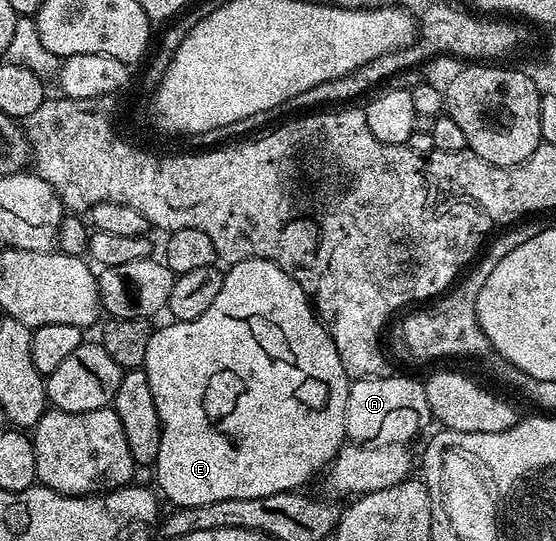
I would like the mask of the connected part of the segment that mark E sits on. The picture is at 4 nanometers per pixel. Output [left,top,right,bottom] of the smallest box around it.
[143,260,351,508]

